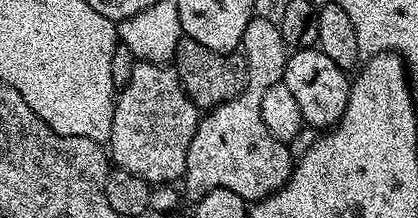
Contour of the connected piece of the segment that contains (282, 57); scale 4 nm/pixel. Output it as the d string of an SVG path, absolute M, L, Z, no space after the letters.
M254 17L246 25L244 42L242 44L242 58L246 64L248 82L244 84L244 91L236 98L211 108L201 118L198 129L190 141L190 149L186 153L186 169L182 176L182 187L188 190L192 201L210 193L214 189L230 189L230 193L238 193L245 201L259 201L283 187L286 180L292 176L294 156L291 146L278 141L266 129L266 121L262 121L262 97L270 85L281 82L284 78L284 66L288 63L290 48L282 41L282 33L275 22L268 19Z

